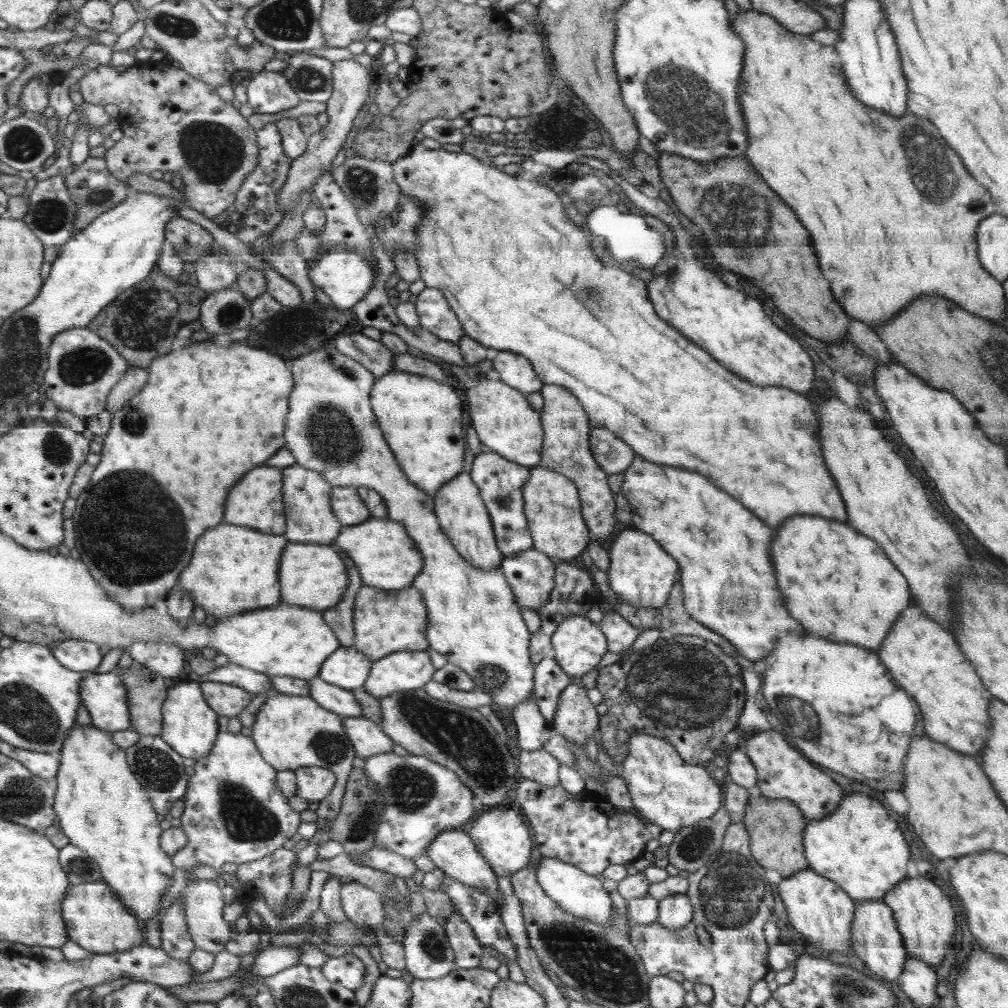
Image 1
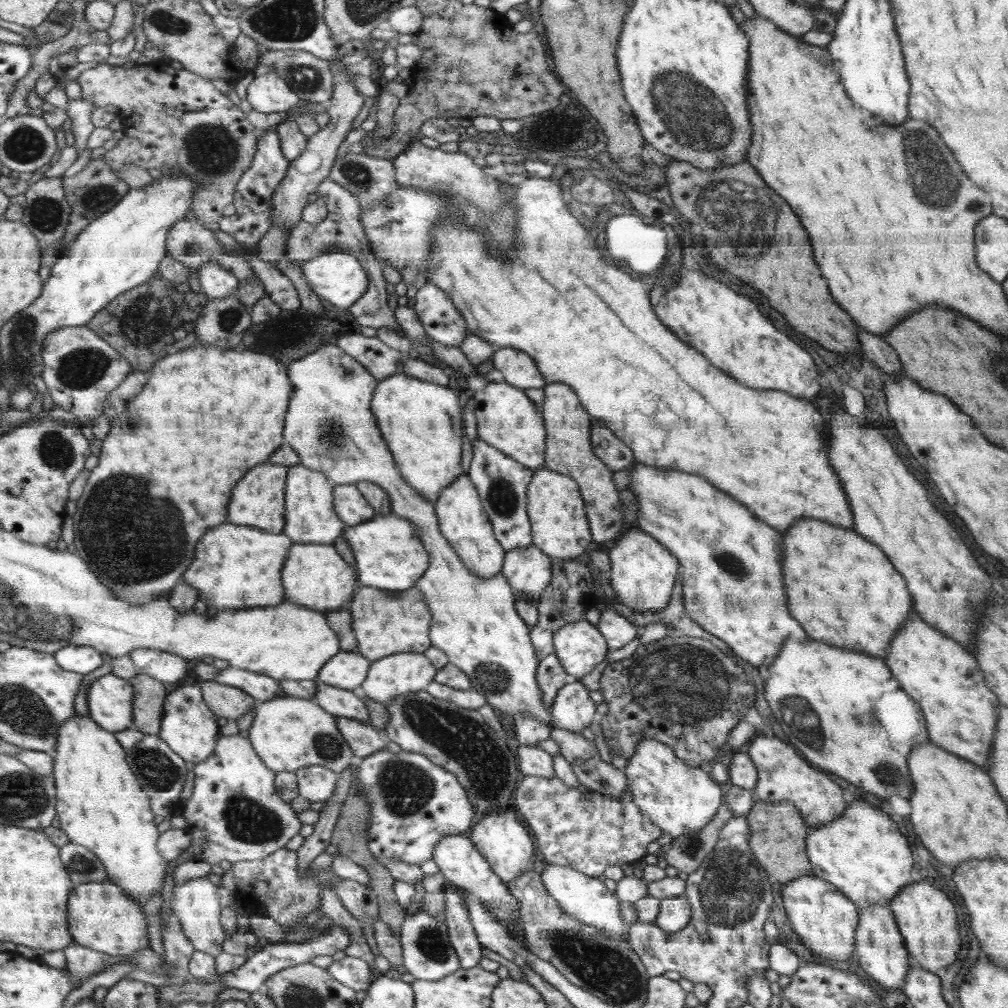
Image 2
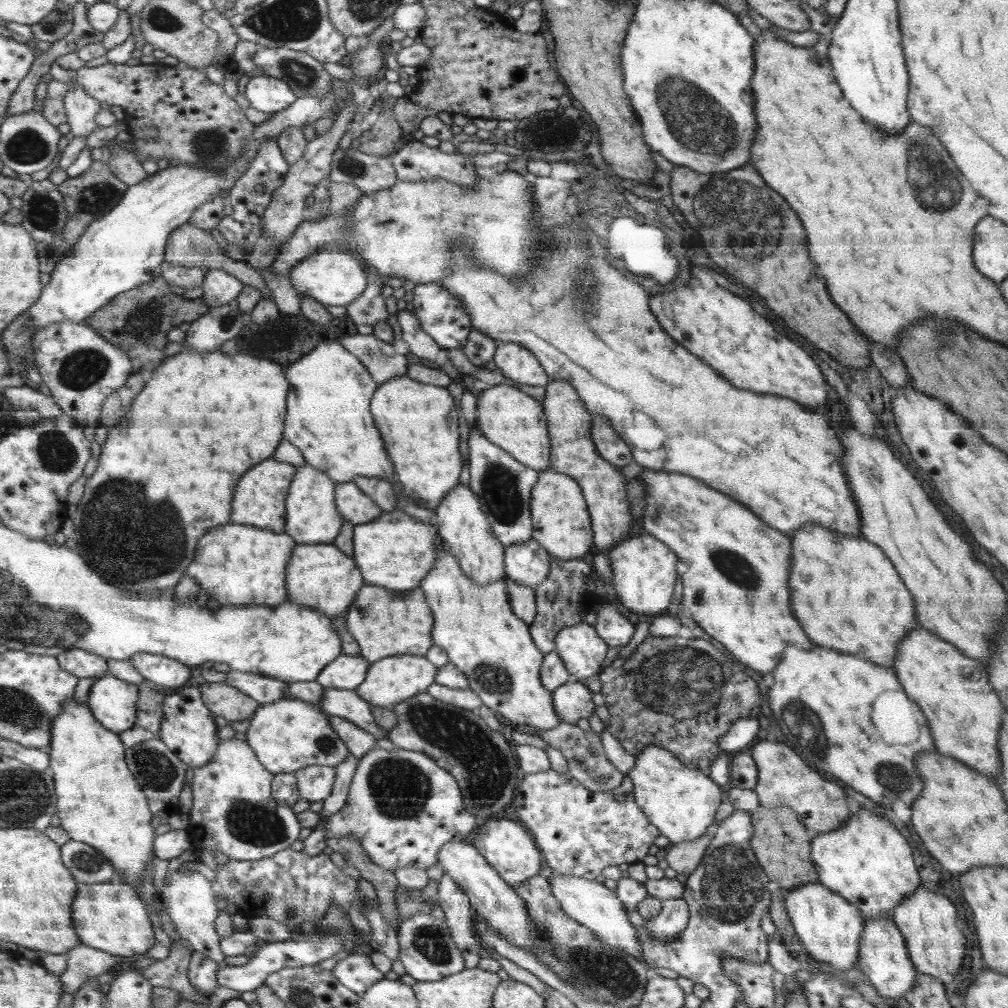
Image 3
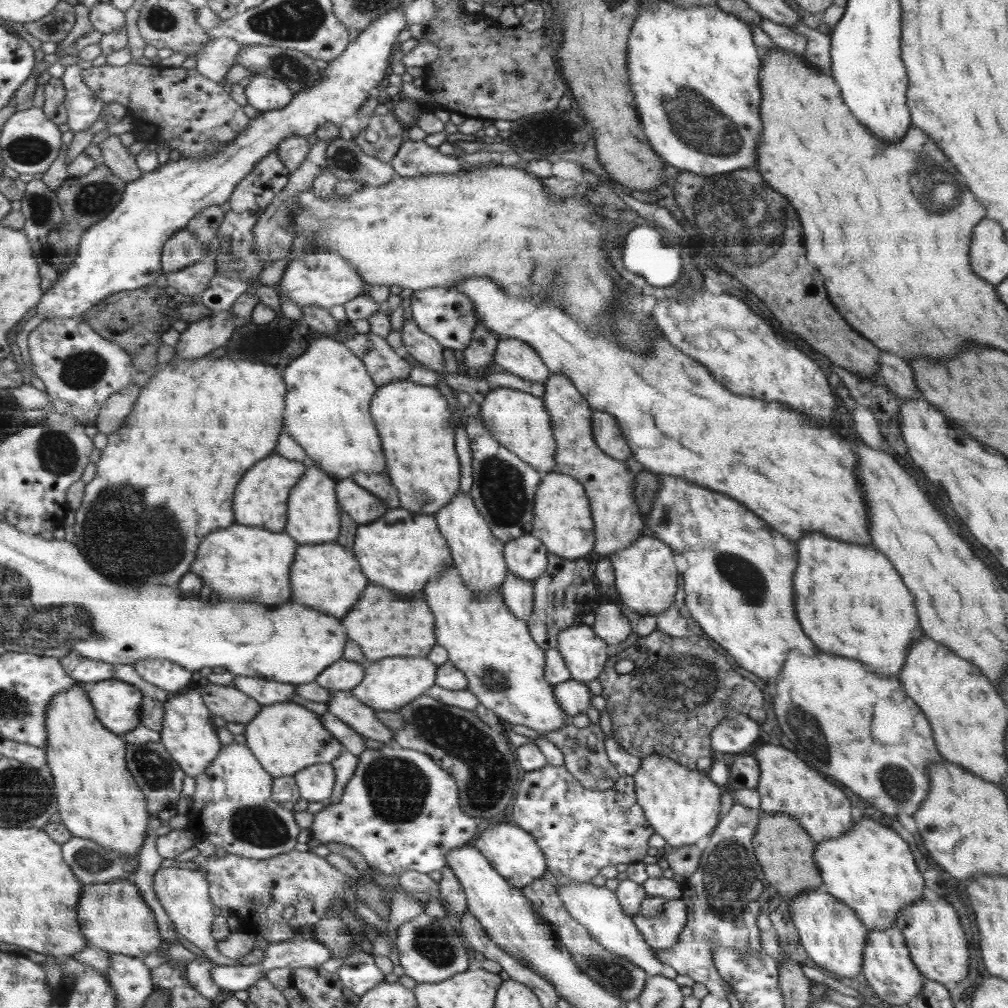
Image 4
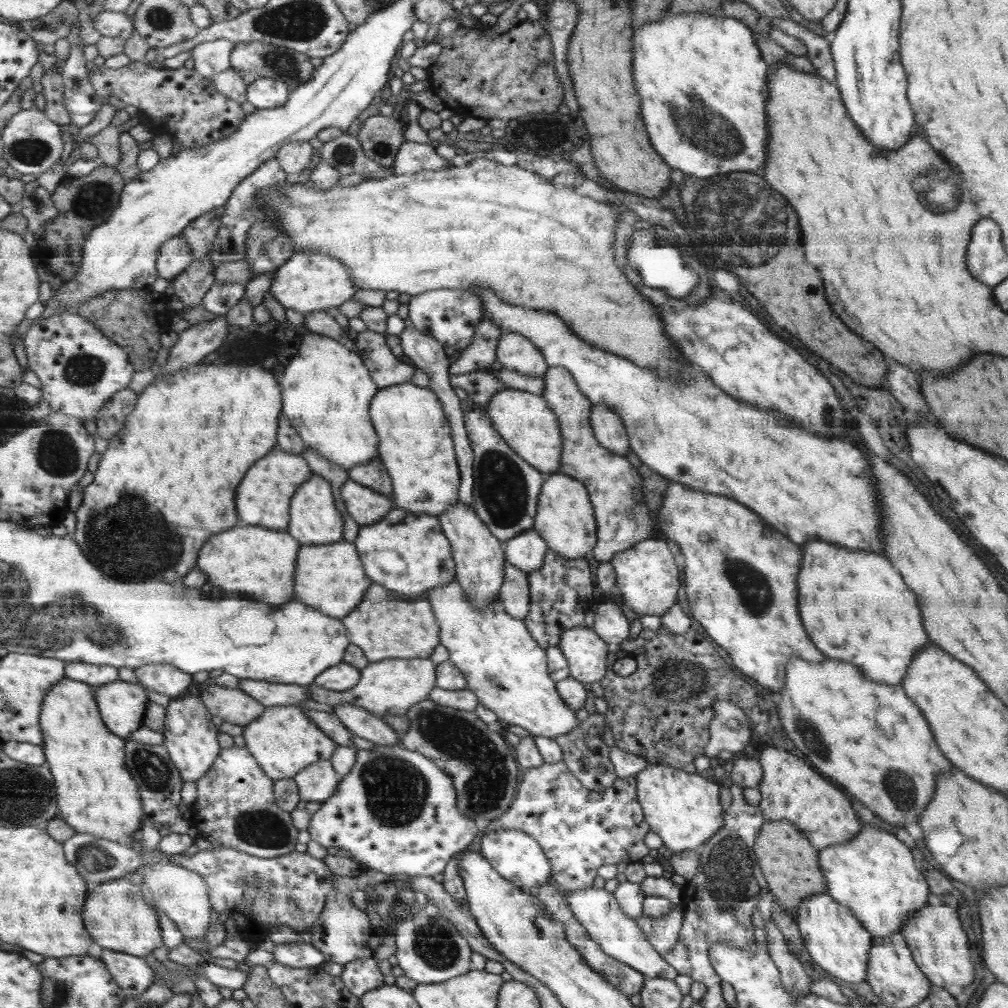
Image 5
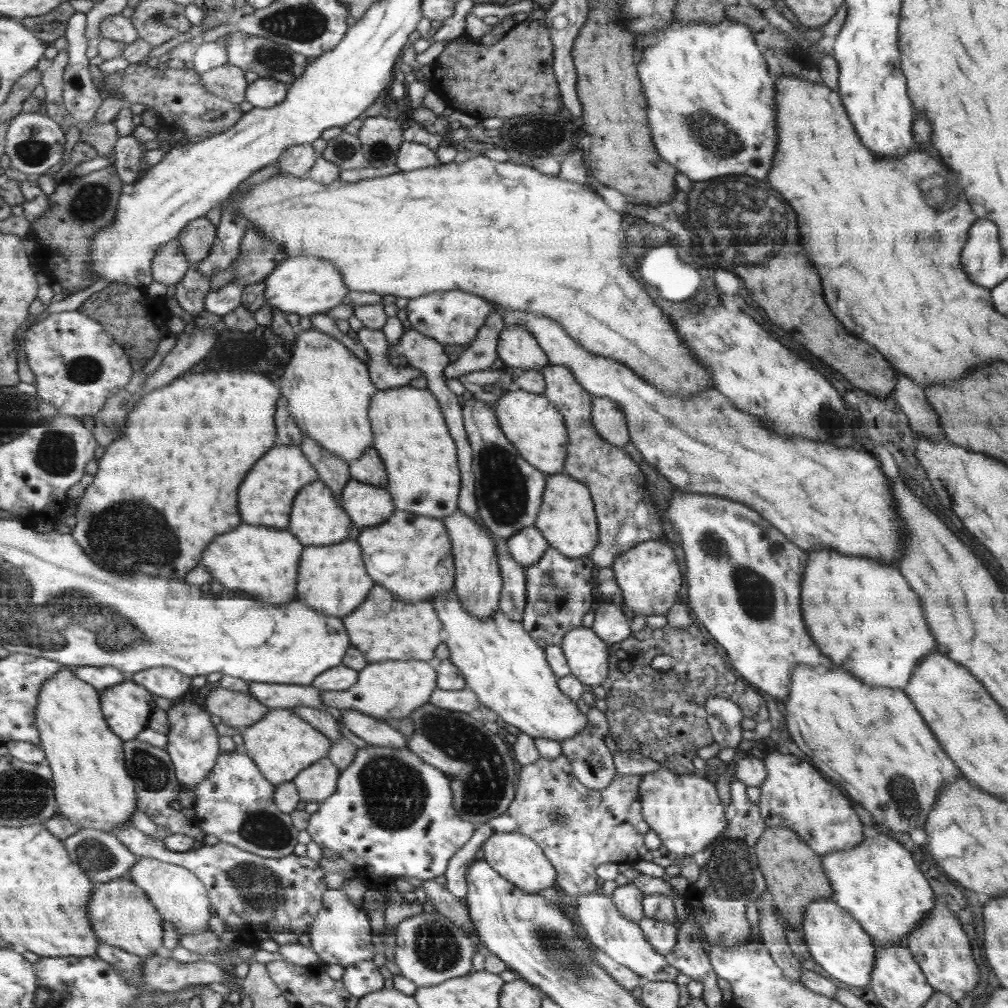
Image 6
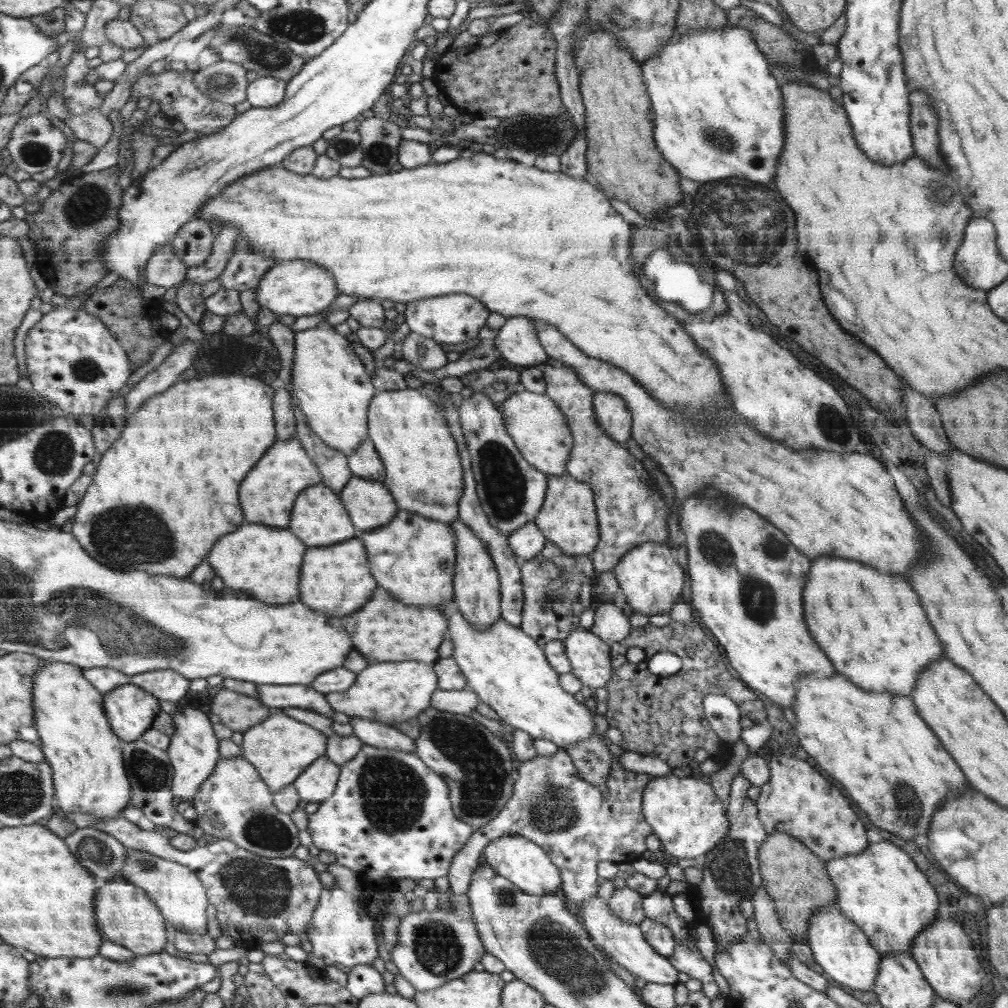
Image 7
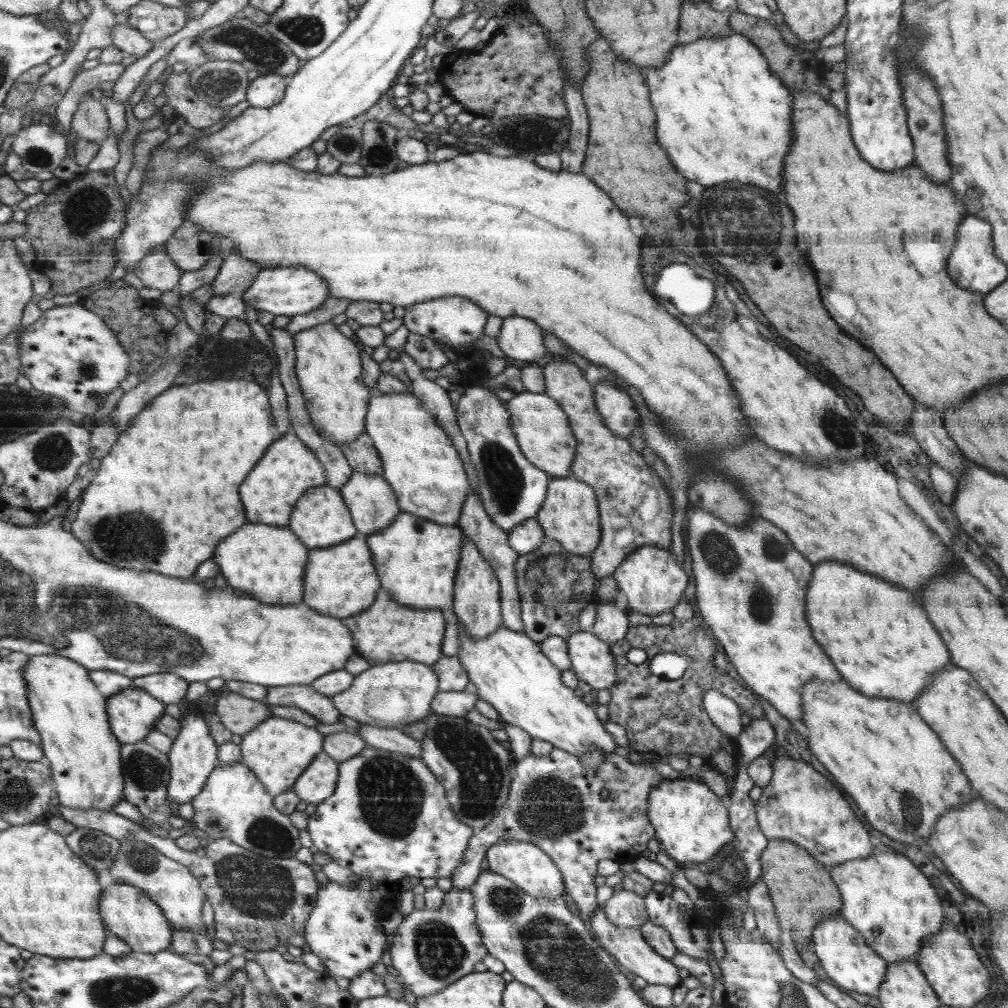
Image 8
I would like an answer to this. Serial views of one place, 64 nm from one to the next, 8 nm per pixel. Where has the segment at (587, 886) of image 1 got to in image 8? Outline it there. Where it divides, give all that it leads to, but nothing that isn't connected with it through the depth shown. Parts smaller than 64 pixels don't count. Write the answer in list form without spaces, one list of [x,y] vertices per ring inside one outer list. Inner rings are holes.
[[[602,906],[596,908],[596,911],[590,915],[589,923],[592,924],[592,932],[596,934],[596,940],[606,948],[616,960],[625,967],[630,974],[641,976],[650,984],[666,985],[669,987],[678,986],[680,976],[678,976],[678,967],[674,961],[667,957],[660,956],[655,949],[648,944],[638,927],[618,927],[607,917],[607,913],[602,910]]]

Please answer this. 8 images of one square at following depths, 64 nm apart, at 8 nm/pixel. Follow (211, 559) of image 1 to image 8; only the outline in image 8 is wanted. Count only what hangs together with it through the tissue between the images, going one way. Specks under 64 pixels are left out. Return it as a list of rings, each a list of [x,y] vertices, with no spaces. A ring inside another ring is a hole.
[[[248,524],[236,536],[230,536],[216,550],[216,562],[228,578],[228,586],[246,588],[264,604],[300,604],[302,574],[308,548],[292,534],[290,527],[276,528],[268,524]]]

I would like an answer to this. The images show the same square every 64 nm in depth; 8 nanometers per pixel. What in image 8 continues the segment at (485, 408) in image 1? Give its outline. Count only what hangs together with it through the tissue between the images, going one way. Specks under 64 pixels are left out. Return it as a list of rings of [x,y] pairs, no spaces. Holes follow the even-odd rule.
[[[524,391],[506,403],[511,412],[512,425],[519,448],[536,468],[543,469],[550,477],[568,477],[575,462],[578,441],[570,425],[570,418],[556,400],[544,393]]]

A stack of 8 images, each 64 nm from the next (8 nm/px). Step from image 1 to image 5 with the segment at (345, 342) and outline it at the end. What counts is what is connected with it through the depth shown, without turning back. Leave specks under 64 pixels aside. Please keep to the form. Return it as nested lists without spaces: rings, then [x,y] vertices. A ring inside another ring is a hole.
[[[366,330],[356,334],[353,343],[371,369],[372,380],[380,389],[410,382],[416,368],[392,353],[384,335]]]

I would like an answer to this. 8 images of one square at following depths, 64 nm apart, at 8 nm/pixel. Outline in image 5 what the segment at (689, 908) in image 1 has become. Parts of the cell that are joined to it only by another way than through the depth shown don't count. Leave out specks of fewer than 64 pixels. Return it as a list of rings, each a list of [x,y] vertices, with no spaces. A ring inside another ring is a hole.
[[[678,902],[672,903],[670,911],[664,917],[646,917],[643,914],[637,922],[656,952],[666,955],[670,954],[672,947],[678,942],[683,920],[684,907]]]

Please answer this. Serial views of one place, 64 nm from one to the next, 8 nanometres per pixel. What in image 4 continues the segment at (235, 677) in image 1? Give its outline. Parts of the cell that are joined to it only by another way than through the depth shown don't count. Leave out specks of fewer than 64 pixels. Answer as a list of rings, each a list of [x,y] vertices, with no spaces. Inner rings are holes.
[[[236,675],[234,681],[236,688],[247,692],[254,700],[263,705],[292,701],[296,692],[296,685],[277,680],[264,680],[264,678],[252,678],[251,676]]]

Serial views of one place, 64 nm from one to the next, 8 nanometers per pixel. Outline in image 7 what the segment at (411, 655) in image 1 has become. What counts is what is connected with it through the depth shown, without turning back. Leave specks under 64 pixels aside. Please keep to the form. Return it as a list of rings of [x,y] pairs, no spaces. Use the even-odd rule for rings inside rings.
[[[417,660],[372,663],[358,673],[355,683],[347,691],[328,693],[327,701],[334,710],[349,717],[360,716],[393,726],[418,718],[431,706],[432,695],[436,692],[436,673]]]

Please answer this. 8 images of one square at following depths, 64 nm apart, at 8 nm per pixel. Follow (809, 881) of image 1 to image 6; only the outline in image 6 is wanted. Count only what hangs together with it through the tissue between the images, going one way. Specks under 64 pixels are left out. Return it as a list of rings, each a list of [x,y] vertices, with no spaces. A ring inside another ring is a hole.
[[[816,900],[808,906],[801,932],[812,958],[838,982],[853,987],[868,986],[871,982],[877,952],[872,936],[836,901]]]

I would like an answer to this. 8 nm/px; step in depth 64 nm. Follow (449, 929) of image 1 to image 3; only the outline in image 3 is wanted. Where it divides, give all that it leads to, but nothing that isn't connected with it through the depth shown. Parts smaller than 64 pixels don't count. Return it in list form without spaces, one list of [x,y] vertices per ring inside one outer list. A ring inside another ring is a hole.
[[[446,872],[439,880],[436,901],[446,916],[446,924],[451,930],[456,945],[463,954],[467,968],[478,966],[480,958],[480,943],[472,933],[472,918],[474,912],[466,893],[455,884]]]

